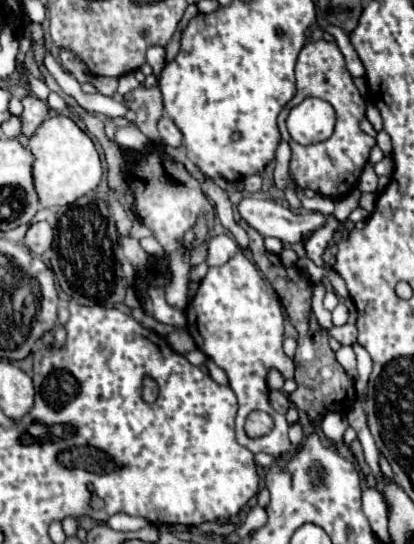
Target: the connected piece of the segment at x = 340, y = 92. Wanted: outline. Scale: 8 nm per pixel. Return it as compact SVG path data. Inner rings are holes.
M320 39L320 41L306 43L302 47L302 51L298 55L298 63L296 63L296 95L294 95L294 99L290 103L280 113L278 127L280 127L282 139L288 141L290 147L292 147L290 171L292 171L294 181L302 189L312 189L312 191L316 191L320 195L326 195L326 197L332 197L332 199L350 195L358 185L360 173L362 173L362 169L364 169L376 141L374 141L374 137L368 137L366 133L362 133L360 127L358 127L360 119L364 117L366 103L360 97L360 93L358 93L358 89L356 89L356 85L352 81L352 75L346 69L344 57L342 57L336 43L328 43L328 41ZM308 97L324 99L334 107L334 111L336 111L336 129L334 129L334 133L332 133L332 137L328 141L304 147L304 145L292 141L292 137L290 137L290 133L286 129L286 117L292 111L294 105L300 105ZM290 103L294 103L294 105L290 105Z

